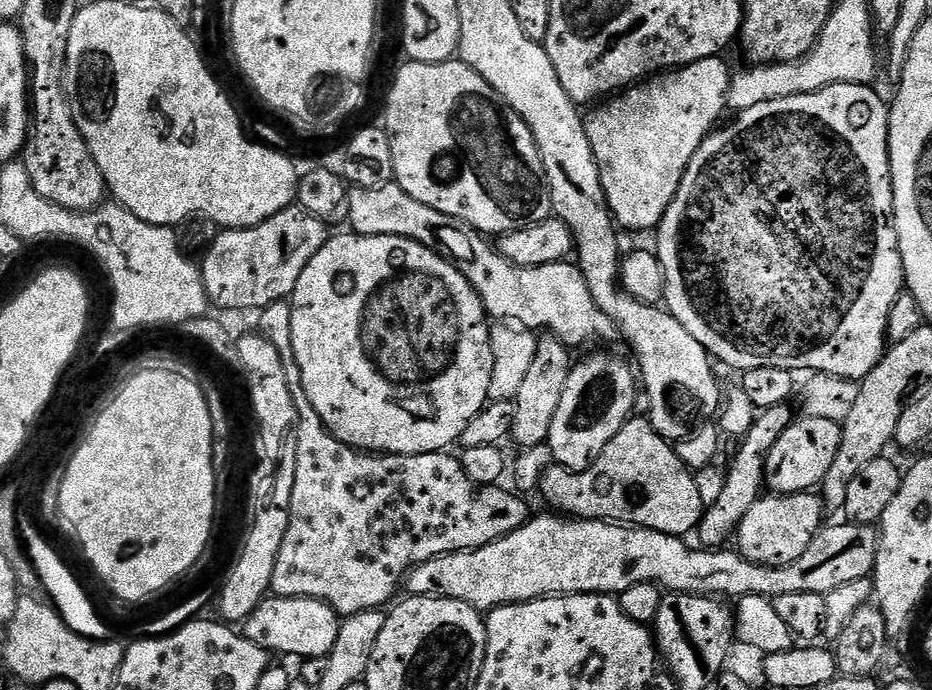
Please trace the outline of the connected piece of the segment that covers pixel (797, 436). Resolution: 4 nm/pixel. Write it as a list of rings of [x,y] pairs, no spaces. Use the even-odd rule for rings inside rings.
[[[814,417],[793,419],[791,426],[778,438],[778,442],[774,442],[770,454],[764,457],[767,487],[773,493],[785,496],[819,489],[830,466],[834,466],[841,431],[841,425],[829,419]]]

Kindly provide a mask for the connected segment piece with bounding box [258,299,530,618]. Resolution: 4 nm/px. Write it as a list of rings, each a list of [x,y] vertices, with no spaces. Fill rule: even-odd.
[[[287,299],[278,300],[259,309],[260,316],[259,331],[278,350],[282,358],[282,370],[286,370],[286,382],[290,382],[290,394],[296,403],[296,414],[298,423],[294,433],[296,438],[296,467],[291,469],[290,479],[292,481],[292,497],[288,503],[288,529],[286,538],[282,538],[282,546],[278,550],[278,562],[274,562],[274,574],[270,585],[272,596],[285,596],[294,598],[295,596],[305,596],[310,600],[324,600],[341,617],[356,616],[359,612],[364,612],[367,608],[380,608],[396,591],[401,591],[402,581],[408,573],[418,564],[425,564],[427,560],[433,560],[435,556],[443,556],[445,552],[470,552],[474,548],[481,548],[490,542],[502,539],[506,534],[518,530],[527,520],[530,519],[530,511],[519,500],[521,497],[515,491],[507,492],[504,486],[481,486],[472,481],[464,472],[459,459],[455,455],[443,452],[427,452],[417,456],[389,456],[387,454],[365,454],[363,451],[351,448],[348,444],[343,444],[336,439],[328,427],[318,418],[318,410],[310,406],[306,398],[306,390],[302,386],[302,374],[298,370],[298,362],[294,358],[294,346],[292,345],[292,335],[290,334],[290,322],[292,321],[292,306]]]

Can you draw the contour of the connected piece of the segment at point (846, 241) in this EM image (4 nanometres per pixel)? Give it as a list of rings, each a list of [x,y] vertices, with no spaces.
[[[831,84],[825,88],[818,89],[817,92],[787,96],[786,98],[775,101],[774,108],[777,108],[780,113],[778,113],[777,116],[766,117],[761,124],[754,125],[753,128],[733,146],[733,148],[728,148],[725,152],[718,153],[717,156],[701,170],[700,177],[693,182],[692,193],[690,193],[688,197],[685,195],[679,202],[673,202],[666,210],[664,217],[660,220],[654,232],[654,235],[656,235],[654,251],[664,271],[663,303],[666,305],[666,311],[668,311],[675,320],[682,322],[682,326],[686,326],[686,330],[690,330],[690,334],[694,334],[696,341],[708,351],[709,356],[715,358],[719,363],[721,360],[722,363],[729,364],[732,368],[740,368],[739,370],[757,368],[758,366],[778,366],[779,368],[787,368],[788,371],[793,374],[804,372],[809,368],[807,372],[812,374],[824,373],[826,375],[840,376],[842,379],[859,382],[864,379],[866,374],[870,374],[870,370],[874,370],[874,366],[878,366],[878,362],[883,358],[886,351],[886,337],[888,335],[890,310],[894,306],[894,302],[900,296],[900,293],[905,291],[906,285],[904,283],[904,263],[902,262],[900,243],[898,242],[898,234],[896,233],[896,225],[894,223],[894,190],[892,189],[890,154],[888,153],[888,113],[890,108],[886,100],[884,104],[883,98],[880,97],[874,89],[875,87],[867,84]]]

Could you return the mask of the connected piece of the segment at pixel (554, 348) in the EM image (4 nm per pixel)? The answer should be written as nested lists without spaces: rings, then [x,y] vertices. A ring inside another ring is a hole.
[[[544,334],[537,339],[534,362],[530,362],[530,371],[527,372],[526,378],[522,378],[522,386],[518,386],[518,394],[514,398],[516,413],[510,436],[513,441],[516,439],[520,443],[521,449],[533,448],[534,445],[547,441],[550,426],[554,422],[554,414],[558,414],[558,402],[562,402],[562,390],[566,390],[566,382],[574,367],[572,356],[570,349],[554,335]]]

